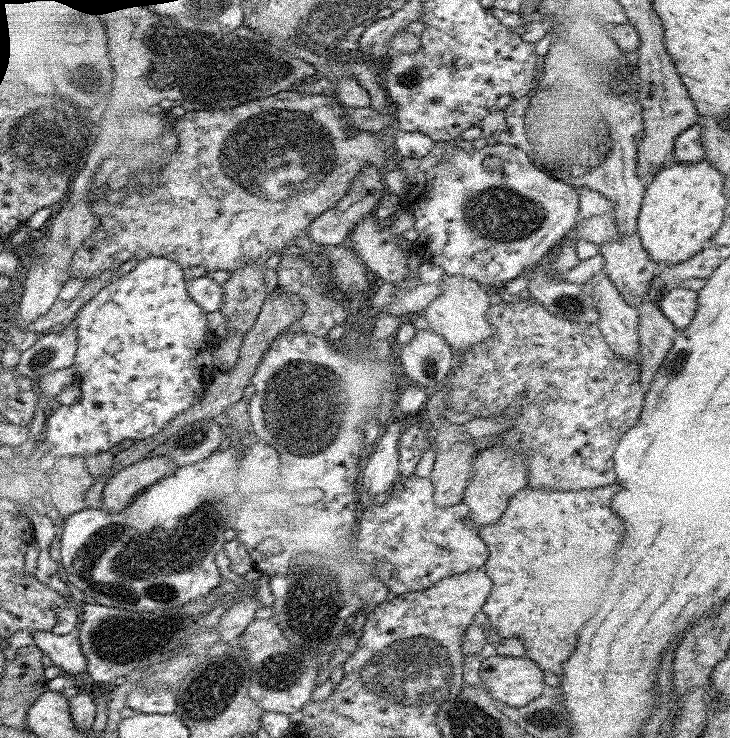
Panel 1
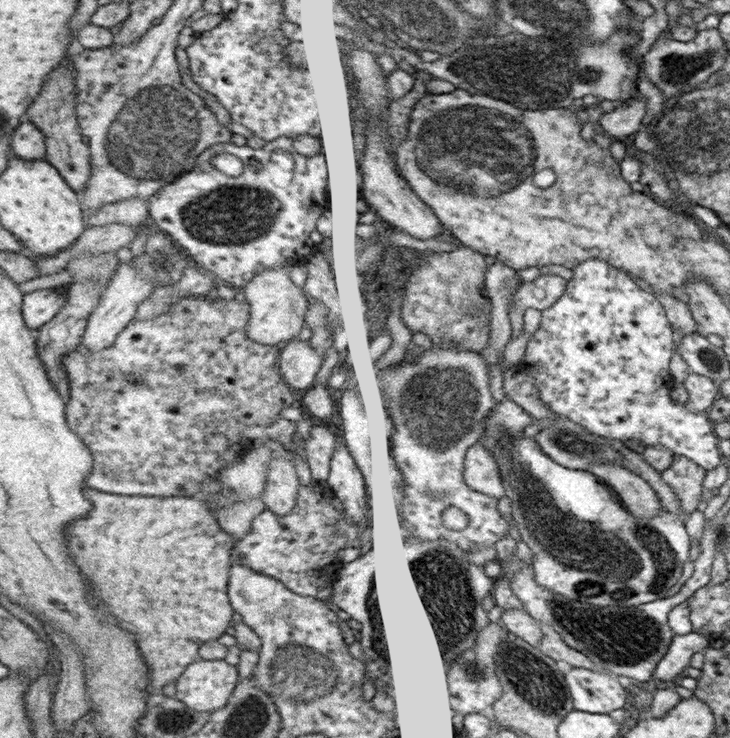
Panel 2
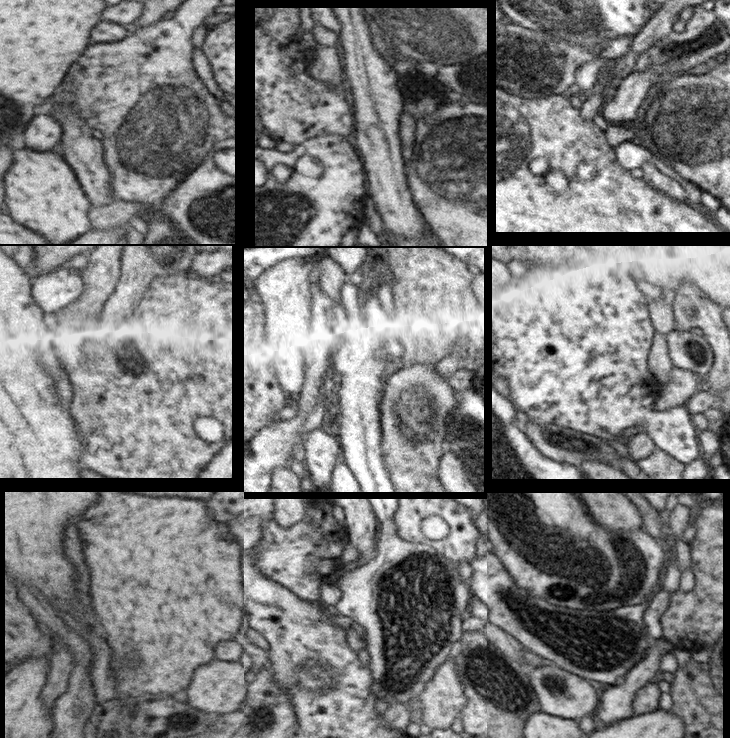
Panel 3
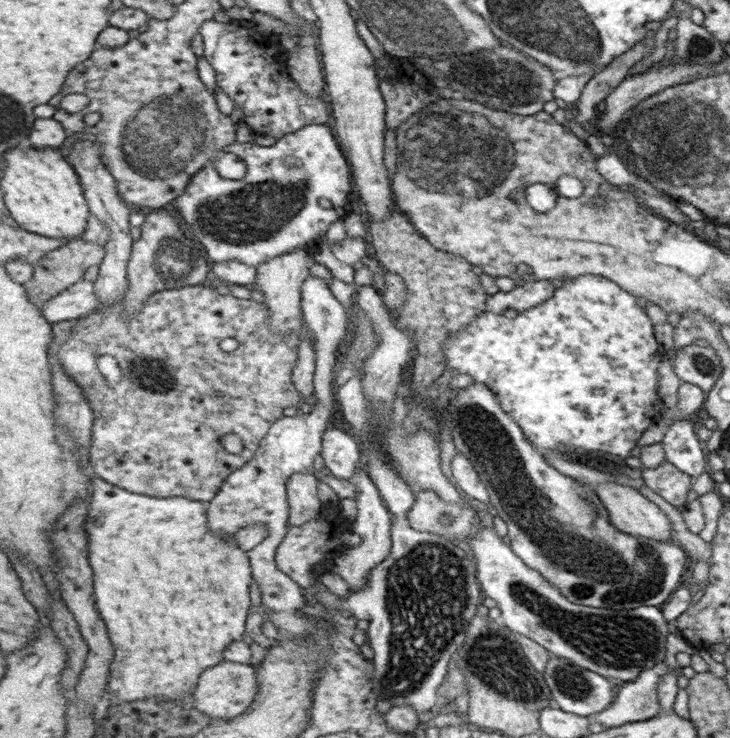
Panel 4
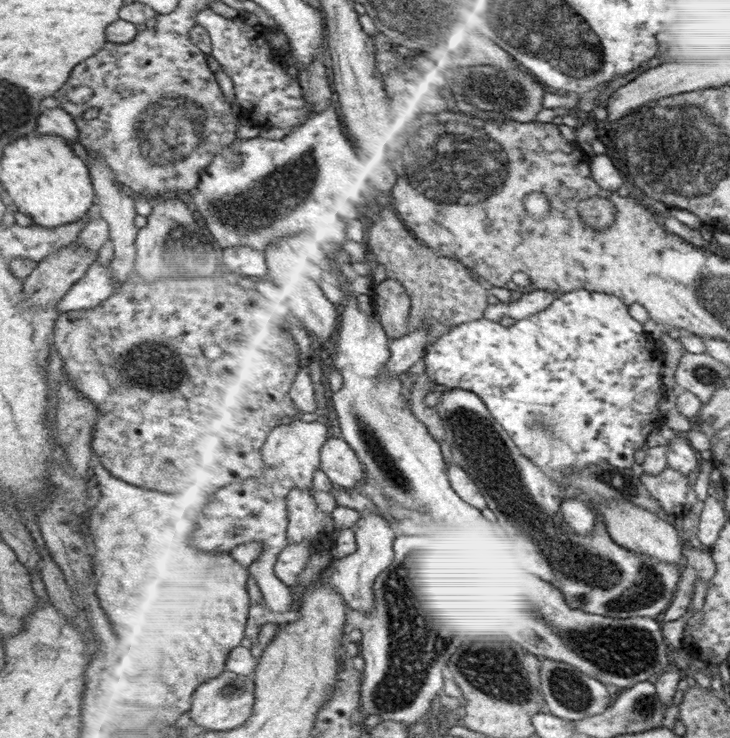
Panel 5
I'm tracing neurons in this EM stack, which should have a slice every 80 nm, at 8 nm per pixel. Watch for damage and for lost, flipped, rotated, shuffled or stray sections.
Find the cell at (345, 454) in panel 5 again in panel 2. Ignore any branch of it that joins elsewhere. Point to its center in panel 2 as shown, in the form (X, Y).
(320, 445)

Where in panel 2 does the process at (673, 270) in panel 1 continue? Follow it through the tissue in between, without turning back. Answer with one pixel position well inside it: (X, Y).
(19, 266)

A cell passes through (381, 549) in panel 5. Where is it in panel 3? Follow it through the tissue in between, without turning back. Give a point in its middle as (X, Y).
(360, 524)

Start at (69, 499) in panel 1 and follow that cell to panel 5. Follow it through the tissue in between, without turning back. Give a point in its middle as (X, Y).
(670, 488)

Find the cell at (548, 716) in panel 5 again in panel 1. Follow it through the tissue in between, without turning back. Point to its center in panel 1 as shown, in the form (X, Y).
(145, 736)

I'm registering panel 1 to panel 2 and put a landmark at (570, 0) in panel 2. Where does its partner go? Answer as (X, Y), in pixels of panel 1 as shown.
(182, 3)

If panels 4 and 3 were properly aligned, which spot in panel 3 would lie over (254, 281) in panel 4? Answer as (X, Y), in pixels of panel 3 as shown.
(259, 282)

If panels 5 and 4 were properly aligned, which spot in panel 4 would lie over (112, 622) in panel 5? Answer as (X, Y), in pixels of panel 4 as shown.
(106, 629)

